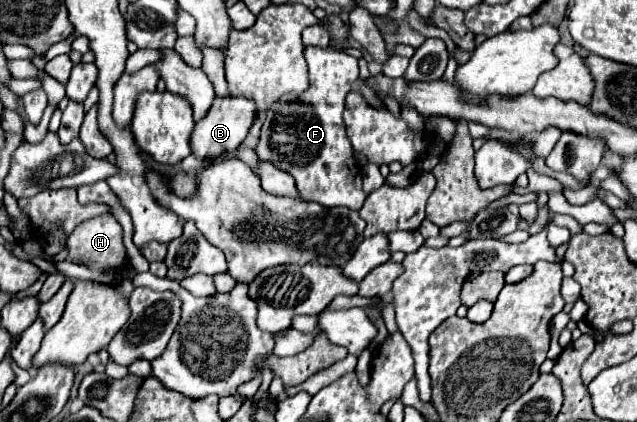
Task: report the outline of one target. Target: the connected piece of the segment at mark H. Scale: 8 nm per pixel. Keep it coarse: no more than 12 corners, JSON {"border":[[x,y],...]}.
{"border":[[111,213],[67,237],[69,257],[121,271],[123,229]]}

